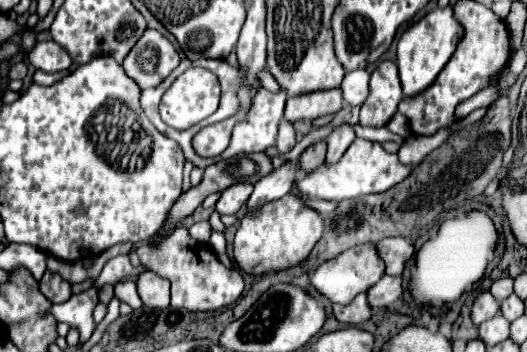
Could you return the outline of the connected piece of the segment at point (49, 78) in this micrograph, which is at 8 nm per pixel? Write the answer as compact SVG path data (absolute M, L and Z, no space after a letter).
M66 69L66 71L60 71L60 73L44 73L44 71L36 71L34 81L36 81L38 85L54 85L54 83L62 81L66 75L70 75L68 69Z

